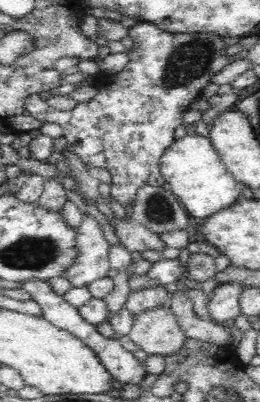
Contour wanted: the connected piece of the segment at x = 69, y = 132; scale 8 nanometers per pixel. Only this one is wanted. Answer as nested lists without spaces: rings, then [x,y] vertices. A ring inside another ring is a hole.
[[[137,23],[129,28],[128,38],[132,41],[129,48],[132,50],[132,53],[128,53],[129,62],[126,64],[126,67],[122,69],[120,73],[113,74],[111,83],[102,85],[100,91],[98,91],[98,95],[92,97],[88,103],[77,103],[72,111],[58,111],[48,105],[47,101],[42,100],[38,94],[29,96],[25,102],[25,109],[37,121],[40,121],[42,124],[55,123],[64,128],[64,138],[66,138],[66,141],[68,142],[67,149],[76,154],[76,156],[84,162],[86,167],[108,169],[111,175],[111,195],[114,199],[118,199],[122,205],[128,205],[130,201],[134,201],[137,191],[141,187],[144,187],[145,185],[162,186],[167,182],[160,171],[161,158],[166,152],[166,149],[174,143],[174,133],[177,127],[183,124],[183,114],[189,110],[190,105],[198,99],[202,91],[212,84],[212,77],[214,77],[218,71],[224,69],[224,67],[230,63],[230,59],[232,59],[232,56],[226,53],[227,46],[224,39],[210,33],[170,34],[167,32],[163,33],[163,31],[158,29],[158,26],[154,25],[154,23]]]

